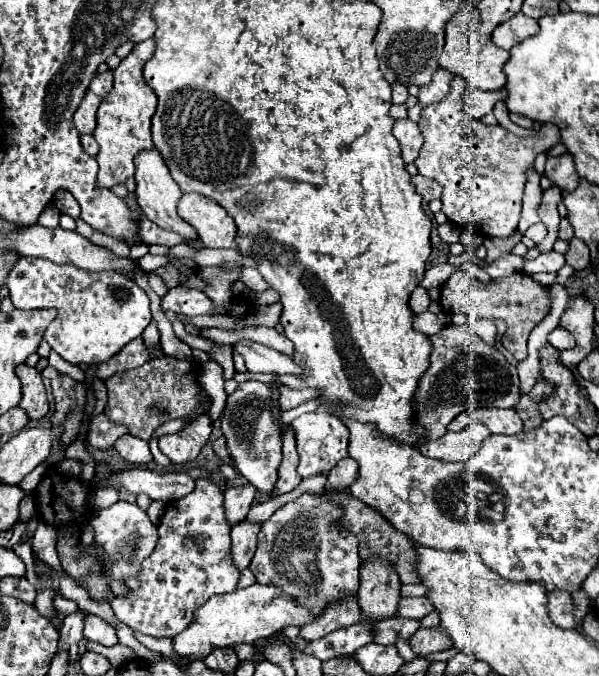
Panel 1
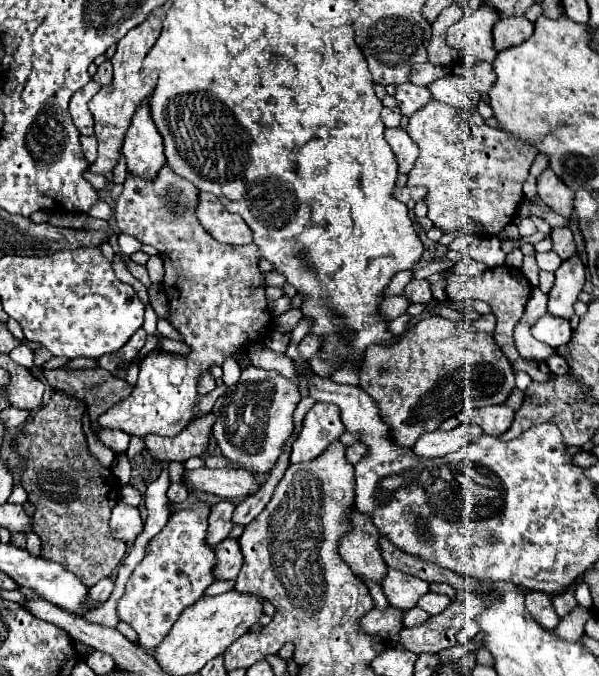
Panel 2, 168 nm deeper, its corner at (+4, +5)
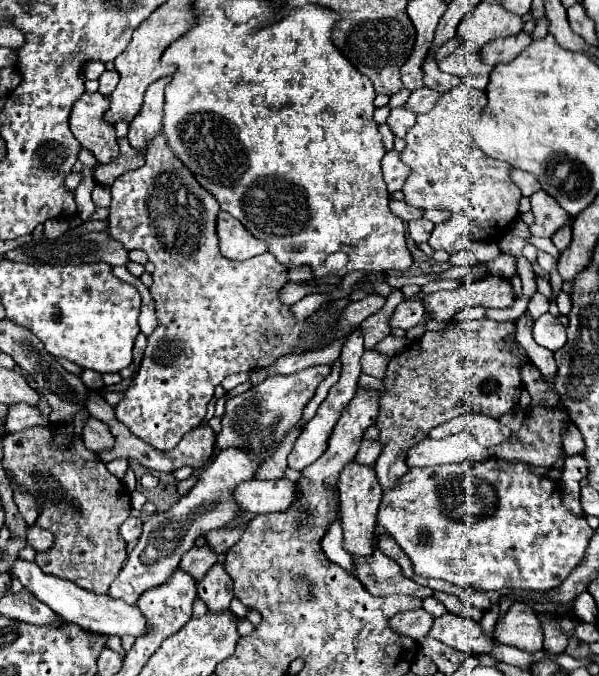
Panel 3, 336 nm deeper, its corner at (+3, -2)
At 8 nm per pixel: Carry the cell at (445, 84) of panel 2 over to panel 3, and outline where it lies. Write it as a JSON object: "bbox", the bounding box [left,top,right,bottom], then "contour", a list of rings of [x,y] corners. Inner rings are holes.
{"bbox":[405,88,443,112],"contour":[[[419,88],[409,96],[405,106],[411,108],[413,112],[427,112],[433,108],[433,104],[437,104],[437,100],[441,96],[443,96],[443,92],[433,92],[431,88]]]}

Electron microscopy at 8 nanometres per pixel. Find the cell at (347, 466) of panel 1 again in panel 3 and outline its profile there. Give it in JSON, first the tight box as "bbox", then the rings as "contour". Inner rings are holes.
{"bbox":[355,440,381,466],"contour":[[[363,440],[361,448],[359,448],[357,456],[355,456],[355,462],[365,464],[365,466],[375,466],[375,460],[379,458],[379,454],[381,454],[379,440]]]}

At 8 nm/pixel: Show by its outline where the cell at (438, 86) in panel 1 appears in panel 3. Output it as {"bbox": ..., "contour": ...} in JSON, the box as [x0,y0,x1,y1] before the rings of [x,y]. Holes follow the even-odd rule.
{"bbox":[387,106,415,138],"contour":[[[399,106],[399,108],[391,108],[391,114],[387,118],[387,124],[389,128],[393,130],[395,136],[403,138],[407,134],[407,130],[415,124],[415,112],[409,112],[409,108],[405,106]]]}

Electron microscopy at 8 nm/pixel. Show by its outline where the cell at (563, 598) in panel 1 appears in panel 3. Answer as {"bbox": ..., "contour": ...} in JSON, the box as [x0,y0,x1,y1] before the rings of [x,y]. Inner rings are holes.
{"bbox":[495,602,543,652],"contour":[[[515,602],[509,608],[509,612],[497,620],[495,640],[527,652],[543,650],[543,632],[539,614],[529,604]]]}

